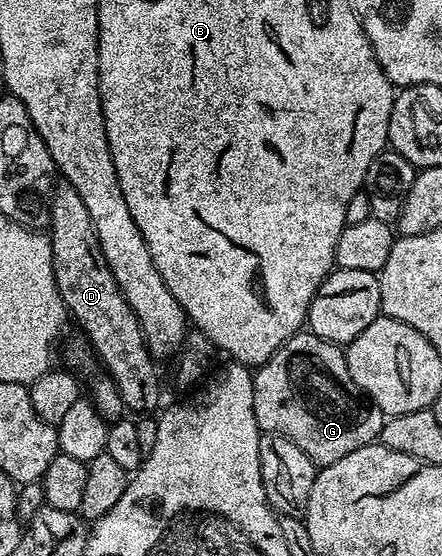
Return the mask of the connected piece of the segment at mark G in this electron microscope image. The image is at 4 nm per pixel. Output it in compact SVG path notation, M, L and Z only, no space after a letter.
M310 332L294 334L273 352L267 363L254 371L253 377L253 412L260 431L293 440L316 467L333 464L341 460L341 456L349 456L349 452L357 452L357 448L365 448L378 439L385 416L355 389L347 371L346 353L334 342L327 342Z

